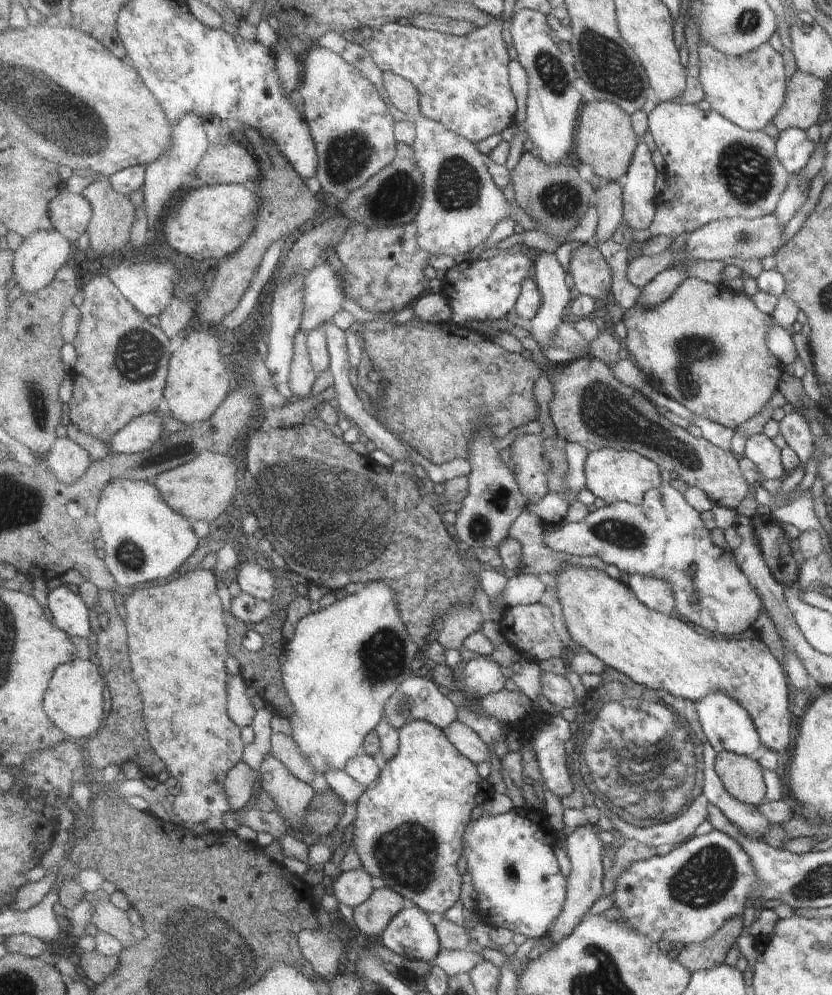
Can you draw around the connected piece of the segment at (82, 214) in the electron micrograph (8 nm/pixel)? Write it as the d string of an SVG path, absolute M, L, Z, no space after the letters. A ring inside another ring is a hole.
M66 190L49 207L54 226L66 238L70 238L70 242L78 242L88 232L94 218L94 209L90 200L82 194L72 194Z

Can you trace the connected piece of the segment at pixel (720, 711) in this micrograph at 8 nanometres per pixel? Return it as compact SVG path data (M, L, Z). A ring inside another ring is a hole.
M720 691L709 693L702 701L697 702L696 708L708 743L717 753L728 751L750 757L752 752L756 752L756 748L760 748L759 734L756 734L757 727L754 726L753 719L741 703L737 703L726 693Z

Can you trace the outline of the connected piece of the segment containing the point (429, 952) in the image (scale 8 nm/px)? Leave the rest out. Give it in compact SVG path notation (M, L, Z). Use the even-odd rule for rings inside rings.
M416 904L408 905L392 920L381 941L402 956L428 962L434 962L443 949L437 926Z

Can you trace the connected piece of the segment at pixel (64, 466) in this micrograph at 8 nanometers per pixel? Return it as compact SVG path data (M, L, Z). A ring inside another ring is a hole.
M70 438L58 439L51 450L48 461L49 467L65 483L72 484L84 478L93 467L90 452L76 444Z

